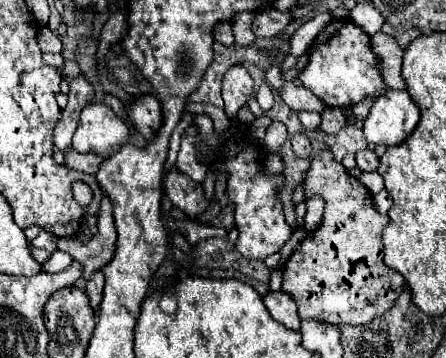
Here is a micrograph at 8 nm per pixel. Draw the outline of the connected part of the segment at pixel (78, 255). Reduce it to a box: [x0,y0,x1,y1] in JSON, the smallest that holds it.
[56,199,116,279]

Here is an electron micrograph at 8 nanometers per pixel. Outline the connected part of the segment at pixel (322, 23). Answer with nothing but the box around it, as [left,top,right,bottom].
[288,11,332,57]

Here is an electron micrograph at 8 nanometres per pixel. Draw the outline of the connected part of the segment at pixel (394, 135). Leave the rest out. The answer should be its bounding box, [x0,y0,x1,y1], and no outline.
[364,91,418,145]

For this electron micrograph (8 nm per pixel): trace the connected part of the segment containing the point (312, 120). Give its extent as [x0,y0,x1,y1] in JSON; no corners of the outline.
[298,111,321,130]

